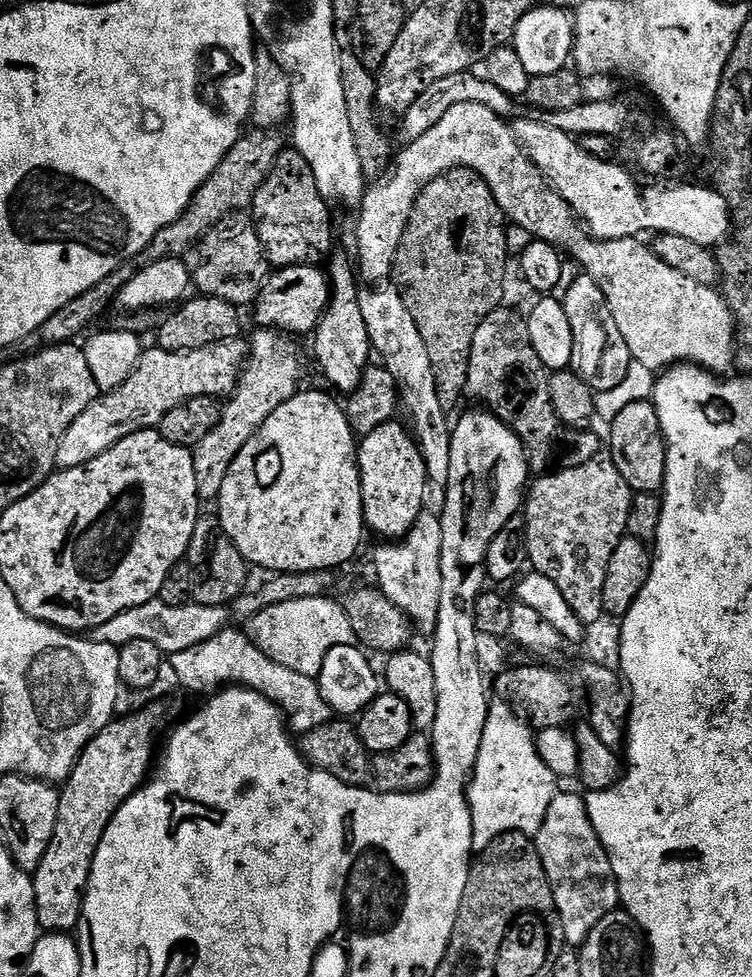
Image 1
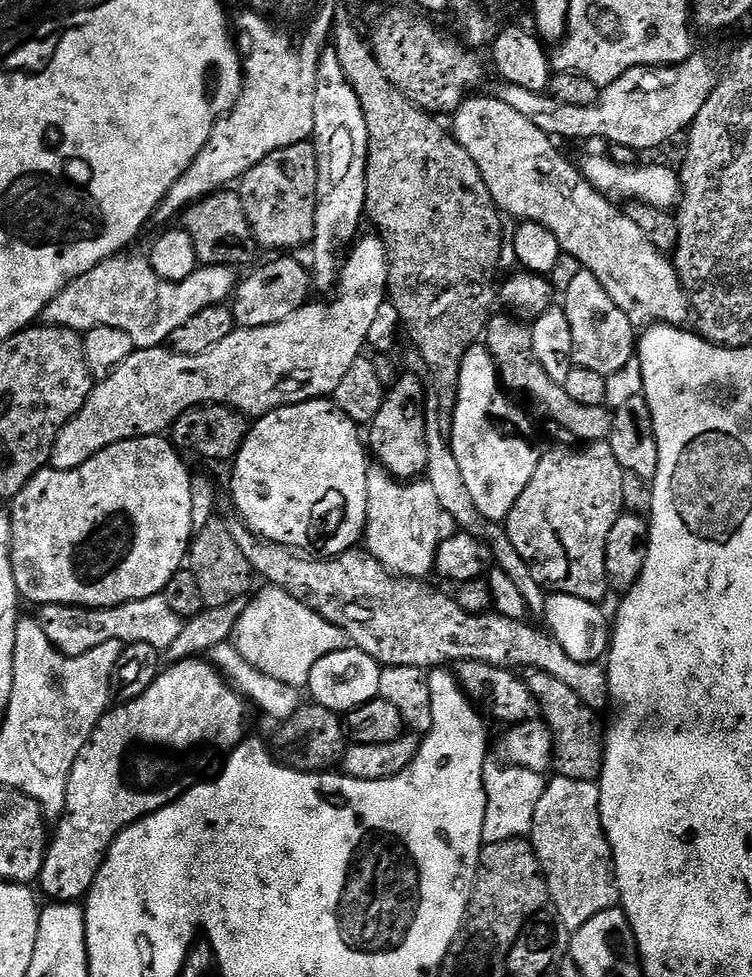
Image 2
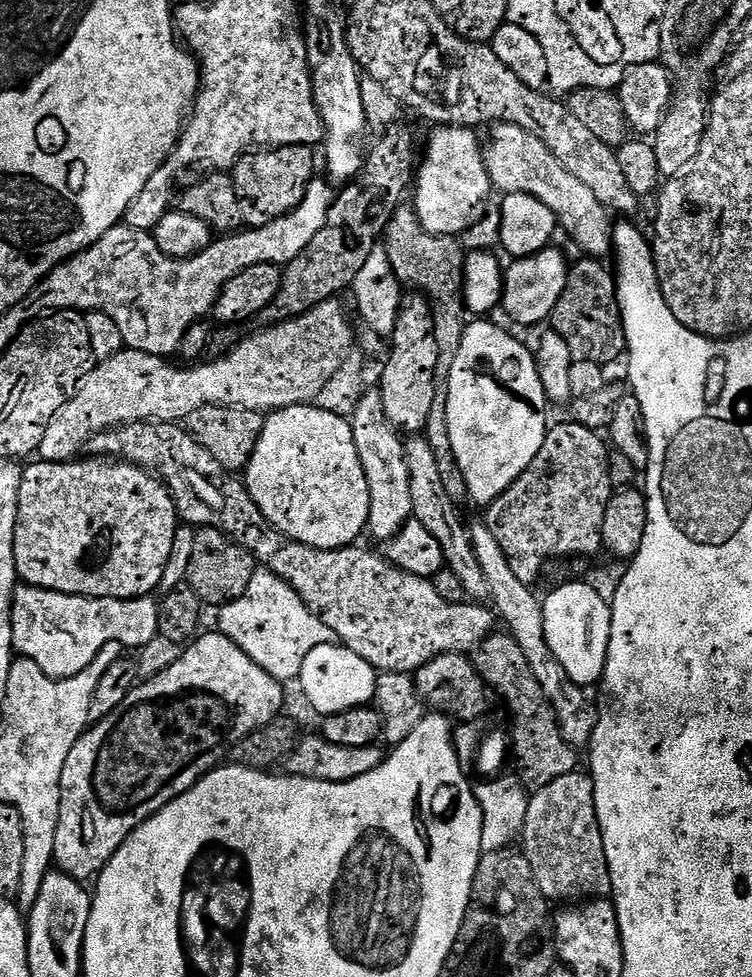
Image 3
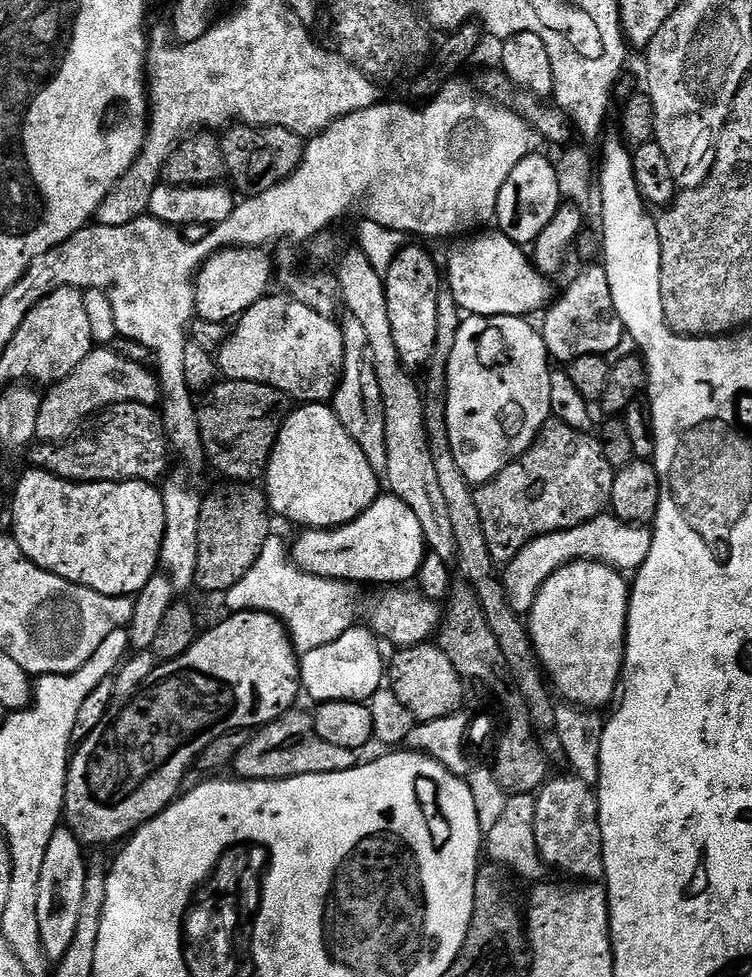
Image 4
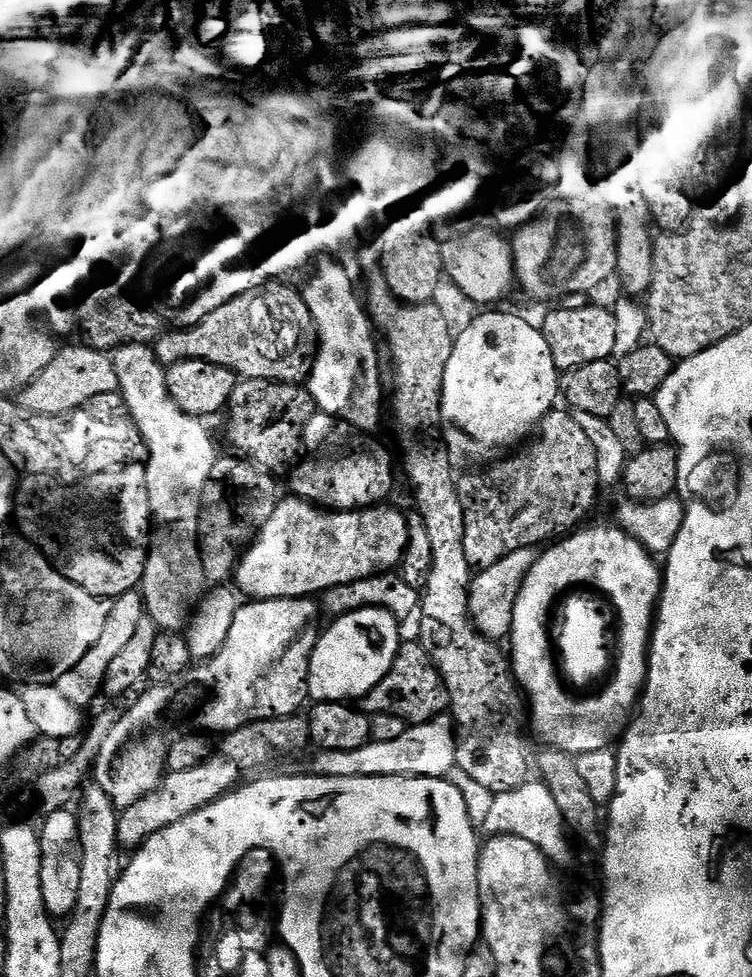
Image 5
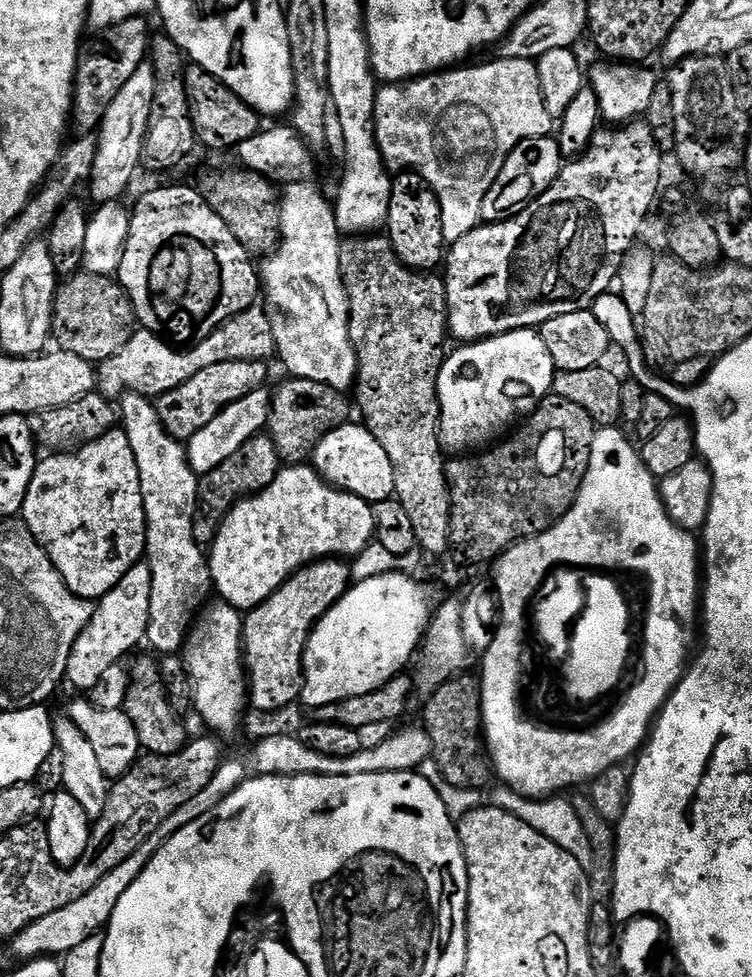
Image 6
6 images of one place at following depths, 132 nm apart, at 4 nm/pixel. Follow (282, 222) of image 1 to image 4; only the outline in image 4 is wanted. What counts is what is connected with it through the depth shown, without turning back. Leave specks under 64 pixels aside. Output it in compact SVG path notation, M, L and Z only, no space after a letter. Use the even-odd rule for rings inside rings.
M232 126L223 133L220 140L220 149L224 152L224 166L230 180L232 176L231 187L237 193L244 192L245 197L262 194L290 178L290 174L294 174L294 170L302 162L305 147L305 137L285 128Z

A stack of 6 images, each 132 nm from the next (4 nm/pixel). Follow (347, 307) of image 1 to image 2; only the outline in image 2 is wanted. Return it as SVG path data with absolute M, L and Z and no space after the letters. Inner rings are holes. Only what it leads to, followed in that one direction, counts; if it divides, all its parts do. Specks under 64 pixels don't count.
M325 47L320 52L316 62L316 89L314 90L314 130L312 131L314 143L316 146L316 157L318 158L318 182L316 183L316 213L314 214L314 234L310 251L312 251L312 264L310 263L310 280L320 292L331 293L335 289L339 278L340 269L342 267L341 257L336 257L340 251L343 253L357 239L358 233L361 231L360 219L365 219L364 203L366 202L366 166L368 165L368 131L366 130L366 118L362 114L362 102L358 102L358 94L354 94L354 86L350 86L350 82L346 78L345 72L342 71L342 62L338 62L338 54L331 47Z

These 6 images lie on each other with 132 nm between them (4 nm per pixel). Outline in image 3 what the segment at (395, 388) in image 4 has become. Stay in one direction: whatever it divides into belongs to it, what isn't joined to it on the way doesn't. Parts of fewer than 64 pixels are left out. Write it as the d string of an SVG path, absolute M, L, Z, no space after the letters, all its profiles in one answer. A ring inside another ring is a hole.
M412 438L404 445L404 457L406 466L410 470L414 519L422 526L426 526L426 530L430 530L434 538L438 538L438 546L442 546L447 571L452 572L458 578L458 582L462 582L465 595L477 603L487 603L491 599L490 582L482 570L482 565L478 563L478 554L474 554L469 525L467 523L464 525L464 520L456 509L459 508L457 501L452 500L450 494L446 494L442 473L438 471L438 462L434 458L434 450L430 450L427 439Z

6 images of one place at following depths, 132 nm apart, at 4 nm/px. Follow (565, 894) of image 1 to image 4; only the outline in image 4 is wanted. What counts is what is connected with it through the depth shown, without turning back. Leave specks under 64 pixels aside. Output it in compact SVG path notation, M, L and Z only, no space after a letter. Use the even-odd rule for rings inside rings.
M567 775L549 779L536 796L538 850L551 871L573 876L576 882L600 882L604 880L600 801L593 785Z

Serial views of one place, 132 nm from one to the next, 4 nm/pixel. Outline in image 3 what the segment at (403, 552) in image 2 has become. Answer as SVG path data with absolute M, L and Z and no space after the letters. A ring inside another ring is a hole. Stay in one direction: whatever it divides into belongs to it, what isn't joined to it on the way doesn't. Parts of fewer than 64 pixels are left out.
M376 390L365 391L364 397L358 402L358 410L354 410L350 417L350 423L354 434L354 446L358 450L366 482L370 486L367 531L370 536L372 532L374 539L388 542L399 536L404 531L405 524L413 519L410 470L404 457L405 441L401 433L388 421L384 402Z

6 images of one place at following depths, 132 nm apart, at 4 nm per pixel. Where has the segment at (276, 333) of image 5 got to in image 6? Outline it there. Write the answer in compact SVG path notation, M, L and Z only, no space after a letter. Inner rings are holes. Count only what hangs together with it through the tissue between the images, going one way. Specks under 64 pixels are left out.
M260 306L239 312L237 316L230 317L222 326L215 328L206 338L187 346L177 346L165 339L161 333L141 327L130 338L130 342L126 342L126 346L118 350L118 354L99 361L98 391L100 395L109 398L119 398L126 392L134 391L159 398L162 394L182 386L182 382L190 382L190 378L206 370L206 366L231 360L268 362L277 352L274 320L271 320Z

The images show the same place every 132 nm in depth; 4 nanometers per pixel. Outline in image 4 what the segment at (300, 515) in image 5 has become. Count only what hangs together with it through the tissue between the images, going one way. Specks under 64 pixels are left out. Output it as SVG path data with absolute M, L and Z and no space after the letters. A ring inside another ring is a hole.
M381 494L376 497L374 503L366 509L354 522L343 524L341 528L310 528L299 533L301 536L297 538L296 545L291 545L292 560L304 572L309 572L315 576L321 576L327 580L338 580L341 582L353 582L357 580L360 584L388 584L384 586L404 586L407 580L415 581L420 575L420 567L424 562L426 555L426 545L424 535L422 534L422 525L418 522L414 510L410 510L410 506L406 506L406 502L402 502L397 496L391 494Z

